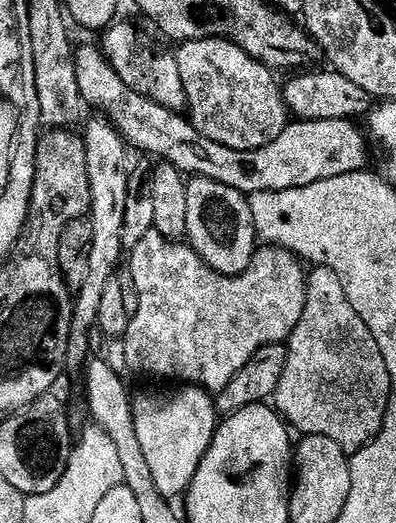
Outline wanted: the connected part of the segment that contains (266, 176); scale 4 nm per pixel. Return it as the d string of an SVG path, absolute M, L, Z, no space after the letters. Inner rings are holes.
M98 45L83 46L80 50L78 47L74 51L73 57L77 64L77 78L81 80L81 96L85 96L88 107L95 109L96 106L96 111L102 112L111 119L115 129L134 149L136 146L137 149L144 150L147 154L156 154L157 157L163 158L159 160L175 166L184 175L217 180L219 184L237 188L237 192L250 196L261 192L285 192L293 188L305 188L309 184L317 184L321 180L333 180L333 176L345 176L358 170L366 171L368 169L367 142L369 143L369 138L363 130L364 135L355 127L358 125L354 121L345 119L295 120L288 125L287 130L277 140L273 140L273 144L269 144L265 148L256 150L229 148L225 144L217 144L217 140L209 140L209 136L202 134L190 117L162 106L147 97L146 94L130 90Z

